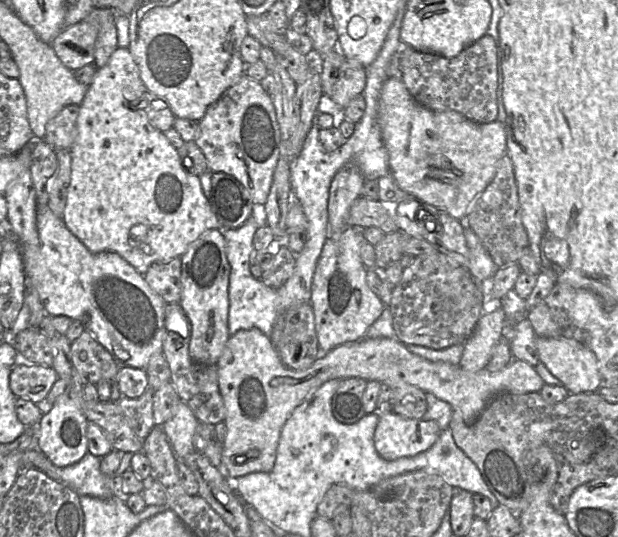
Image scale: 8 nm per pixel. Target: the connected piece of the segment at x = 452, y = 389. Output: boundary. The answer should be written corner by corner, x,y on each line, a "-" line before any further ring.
258,328
238,330
231,335
216,365
227,428
222,443
221,469
231,483
250,473
273,469
285,422
310,393
329,380
359,377
385,383
391,388
411,384
449,403
468,425
479,418
493,397
504,393
539,392
545,384
533,366
514,357
500,371
490,372
484,368
469,372
459,365
429,361
411,353
397,339
384,337
361,338
340,345
327,353
320,353
309,368
292,370
282,363
270,338

